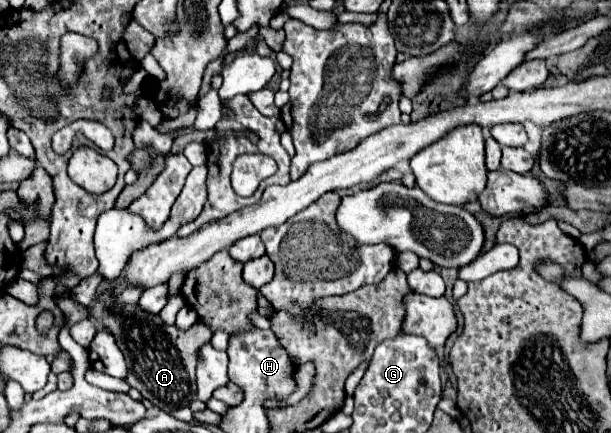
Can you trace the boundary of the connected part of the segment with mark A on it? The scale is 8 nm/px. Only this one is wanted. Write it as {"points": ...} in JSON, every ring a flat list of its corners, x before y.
{"points":[[108,292,100,296,90,308,90,314,112,334,116,334,118,346,124,352,128,376,126,384,140,390,144,398,148,398,154,406,164,408,164,412,172,412,188,406,196,398,196,362,200,348,210,342,212,332,206,326,196,322,190,330,180,332,176,326,164,326,164,322,154,314,144,314,138,306,118,308,114,298]]}

